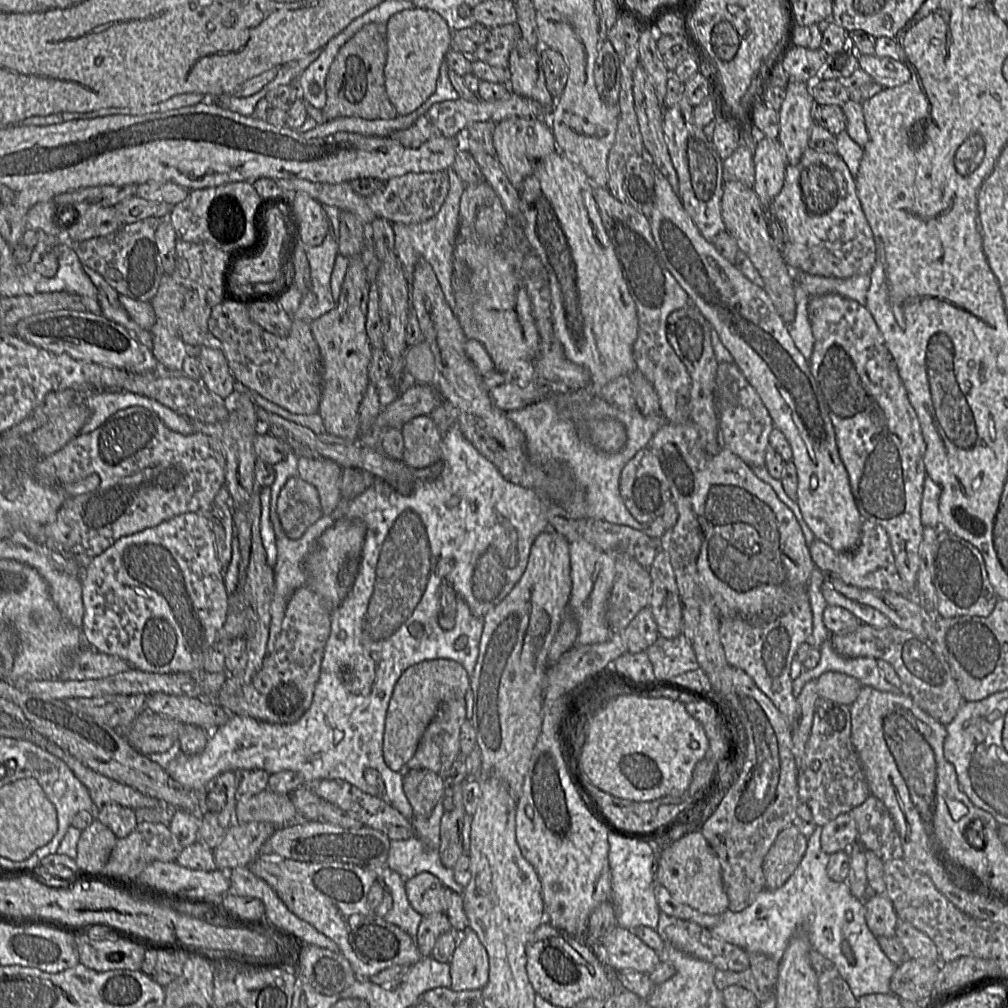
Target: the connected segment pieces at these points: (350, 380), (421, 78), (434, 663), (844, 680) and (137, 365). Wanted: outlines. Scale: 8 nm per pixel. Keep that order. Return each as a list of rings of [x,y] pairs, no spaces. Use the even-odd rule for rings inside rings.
[[[360,256],[353,257],[335,308],[310,324],[320,348],[323,366],[323,389],[318,413],[326,433],[353,441],[360,434],[359,408],[369,385],[373,354],[366,331],[369,293],[370,284],[363,261]]]
[[[416,7],[394,14],[386,25],[385,89],[398,116],[405,116],[417,110],[435,92],[440,67],[452,47],[453,31],[437,12]]]
[[[434,659],[420,662],[406,669],[395,684],[385,717],[383,758],[387,766],[402,773],[403,766],[414,756],[420,740],[439,707],[447,701],[463,699],[470,688],[470,676],[463,666],[451,659]]]
[[[826,672],[817,679],[820,698],[849,706],[857,699],[862,686],[856,678],[840,672]]]
[[[57,310],[26,317],[14,326],[14,334],[40,349],[67,354],[74,360],[120,368],[134,373],[153,372],[158,361],[150,349],[122,325],[103,315],[75,310]]]

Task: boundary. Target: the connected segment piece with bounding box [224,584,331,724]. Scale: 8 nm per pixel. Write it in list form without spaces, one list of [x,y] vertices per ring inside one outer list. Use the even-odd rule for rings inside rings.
[[[307,584],[289,598],[275,646],[252,681],[225,705],[231,715],[246,715],[272,724],[297,722],[310,708],[320,676],[324,649],[331,631],[330,610]]]

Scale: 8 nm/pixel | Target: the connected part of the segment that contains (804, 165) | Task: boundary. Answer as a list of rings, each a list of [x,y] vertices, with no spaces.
[[[807,148],[797,165],[787,166],[783,187],[767,212],[783,233],[780,251],[793,271],[835,278],[871,272],[876,258],[873,232],[858,198],[855,178],[837,153]]]

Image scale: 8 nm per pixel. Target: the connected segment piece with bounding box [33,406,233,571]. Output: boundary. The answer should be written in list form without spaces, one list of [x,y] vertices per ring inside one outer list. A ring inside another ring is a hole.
[[[132,406],[126,409],[120,410],[108,418],[101,426],[87,434],[79,434],[62,449],[56,453],[44,458],[38,459],[38,462],[33,467],[33,475],[36,481],[45,486],[60,487],[67,493],[67,488],[73,484],[81,482],[91,474],[97,474],[100,477],[100,485],[94,491],[81,493],[78,495],[68,495],[57,515],[52,523],[49,523],[45,527],[46,541],[44,544],[49,550],[57,552],[59,554],[75,555],[79,562],[79,567],[86,568],[88,562],[95,556],[101,554],[108,549],[113,543],[115,543],[121,537],[131,535],[147,528],[157,526],[163,521],[169,520],[173,517],[186,513],[203,513],[208,517],[210,529],[213,534],[213,541],[216,549],[217,559],[224,571],[231,561],[232,557],[232,540],[233,540],[233,510],[231,508],[230,496],[227,503],[220,503],[219,505],[213,505],[216,495],[219,490],[225,485],[225,469],[226,459],[225,453],[220,445],[220,442],[208,435],[194,432],[190,435],[183,435],[170,430],[159,418],[159,416],[153,411],[141,407]]]

